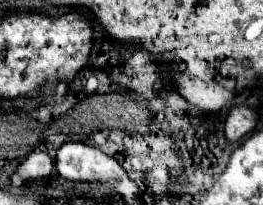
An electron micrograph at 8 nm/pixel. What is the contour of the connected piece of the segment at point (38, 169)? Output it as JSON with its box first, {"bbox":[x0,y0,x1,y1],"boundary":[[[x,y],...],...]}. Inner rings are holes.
{"bbox":[16,150,52,182],"boundary":[[[34,150],[24,162],[18,164],[16,174],[28,182],[28,180],[38,180],[38,178],[46,178],[52,172],[52,158],[46,152],[38,152]]]}

